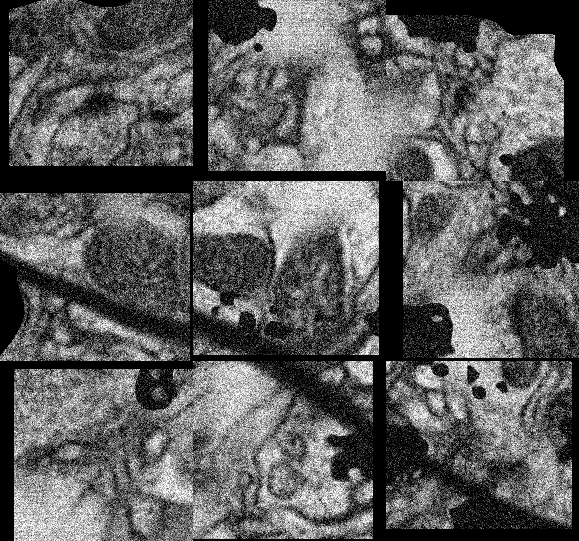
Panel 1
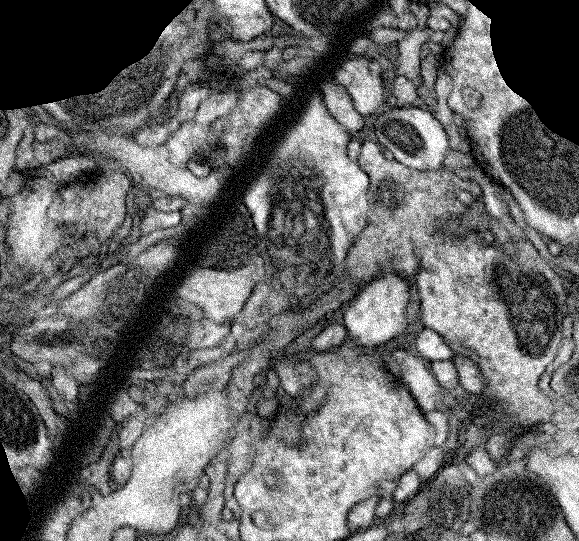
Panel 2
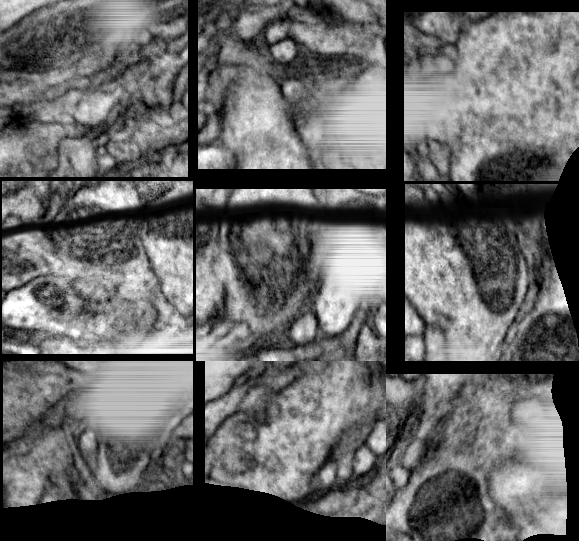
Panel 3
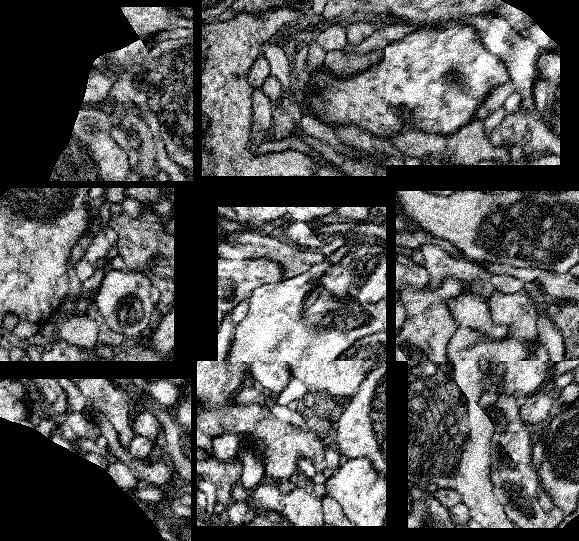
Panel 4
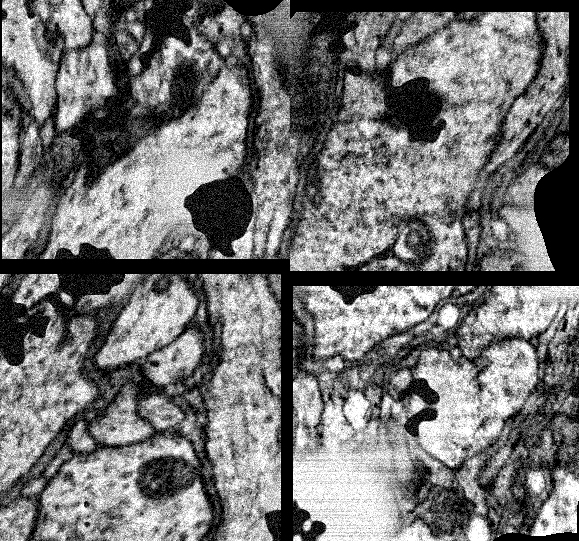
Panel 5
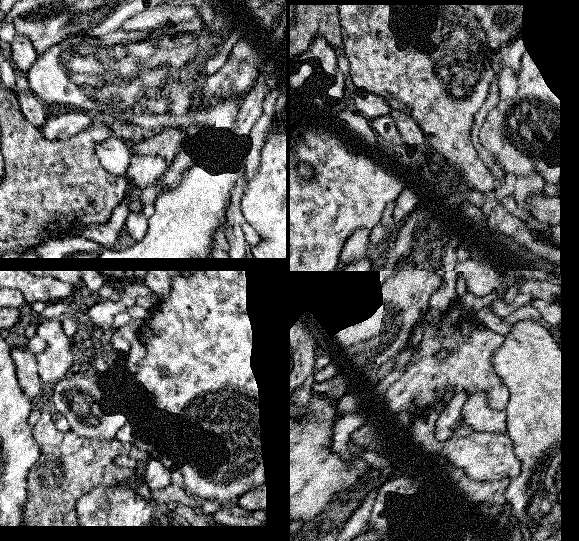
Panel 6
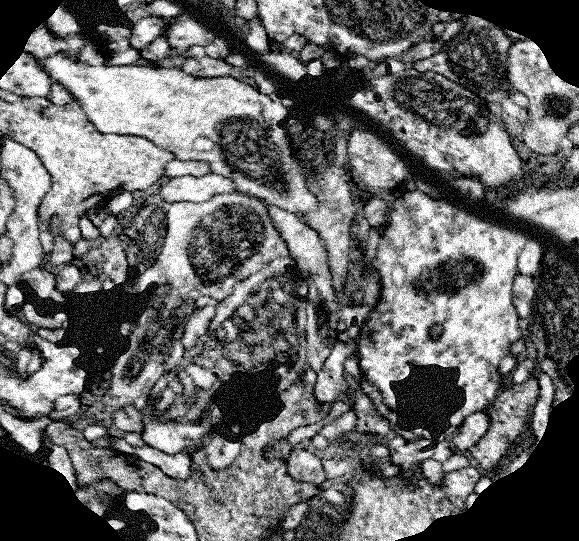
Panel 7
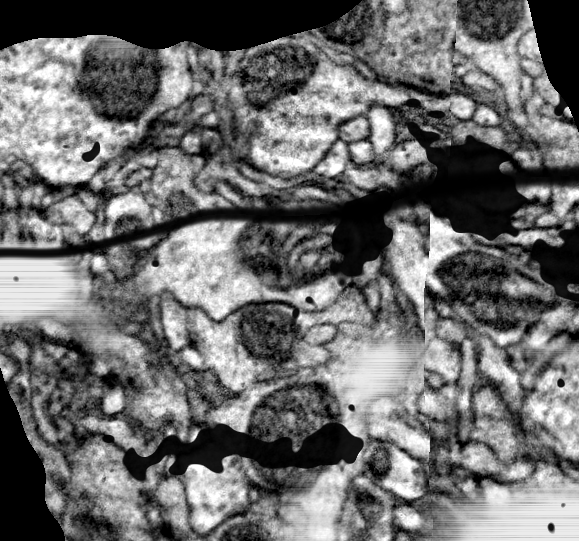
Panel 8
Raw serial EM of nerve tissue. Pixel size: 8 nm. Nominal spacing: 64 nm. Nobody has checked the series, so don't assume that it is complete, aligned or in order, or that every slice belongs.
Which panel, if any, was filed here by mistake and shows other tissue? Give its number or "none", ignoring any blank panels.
5

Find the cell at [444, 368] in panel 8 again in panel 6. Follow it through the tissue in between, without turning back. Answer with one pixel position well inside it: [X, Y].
[142, 171]

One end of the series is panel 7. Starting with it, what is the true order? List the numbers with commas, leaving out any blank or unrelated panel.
7, 6, 2, 1, 3, 4, 8

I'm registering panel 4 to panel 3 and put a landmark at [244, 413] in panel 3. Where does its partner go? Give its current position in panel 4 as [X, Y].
[423, 128]

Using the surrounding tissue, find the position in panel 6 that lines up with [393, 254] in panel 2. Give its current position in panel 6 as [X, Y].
[323, 26]

